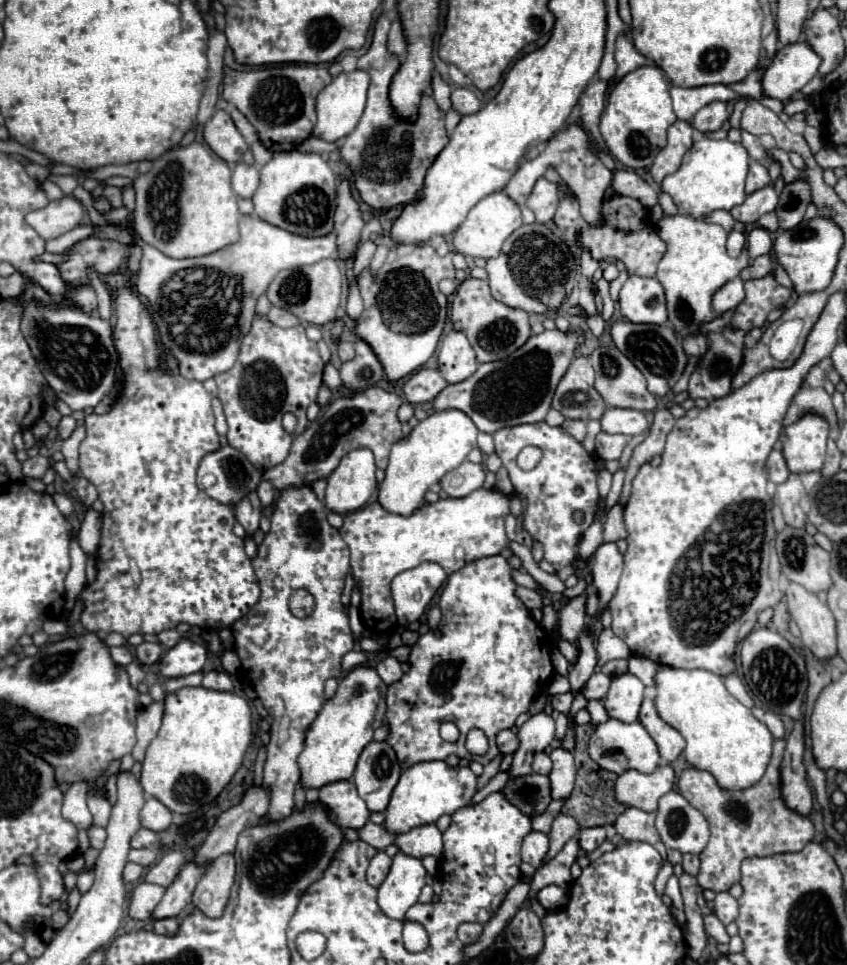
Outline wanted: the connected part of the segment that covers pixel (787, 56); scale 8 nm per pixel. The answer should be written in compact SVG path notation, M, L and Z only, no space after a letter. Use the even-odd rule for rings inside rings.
M795 42L785 46L775 54L761 78L763 96L779 100L791 98L813 76L817 76L819 64L821 58L809 48L809 44Z

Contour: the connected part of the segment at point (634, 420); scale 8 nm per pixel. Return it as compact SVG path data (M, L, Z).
M609 408L601 418L601 426L603 432L625 434L625 436L643 434L645 430L649 430L645 412L633 408Z

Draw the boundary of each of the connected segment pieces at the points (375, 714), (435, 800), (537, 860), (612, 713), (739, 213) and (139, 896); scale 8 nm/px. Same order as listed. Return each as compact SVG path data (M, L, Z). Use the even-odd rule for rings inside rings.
M357 666L339 680L335 696L325 700L323 710L309 728L305 750L299 756L301 784L305 788L321 788L329 782L347 780L353 776L361 750L373 740L373 732L385 720L385 694L387 686L379 678L379 674L369 666Z
M425 762L415 764L413 768L407 768L389 800L389 806L385 810L385 828L391 834L403 834L411 828L437 822L443 814L455 814L459 808L469 806L473 794L477 792L477 776L467 766L447 766L445 762Z
M529 832L521 846L521 858L523 862L539 868L545 860L545 854L549 850L549 838L543 832Z
M629 672L615 676L611 680L611 688L605 696L605 710L609 718L621 720L621 722L635 722L639 714L639 706L643 700L645 686L641 680Z
M765 186L745 198L745 202L731 210L733 218L743 224L753 224L759 220L759 216L773 212L777 208L777 192L773 186Z
M141 882L131 896L131 904L129 904L129 916L137 918L137 920L149 920L153 908L159 904L159 900L163 898L165 888L159 884L149 884L149 882Z

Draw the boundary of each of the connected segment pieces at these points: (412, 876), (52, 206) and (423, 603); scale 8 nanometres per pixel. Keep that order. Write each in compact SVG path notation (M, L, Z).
M397 852L387 878L377 888L377 902L381 910L389 918L403 920L405 912L417 902L421 888L425 886L425 876L427 870L419 858Z
M63 196L59 200L49 202L45 208L29 212L27 224L45 240L57 238L73 228L77 228L83 220L85 208L73 196Z
M433 562L397 574L391 582L395 614L399 624L411 624L427 610L429 602L445 582L447 572Z

